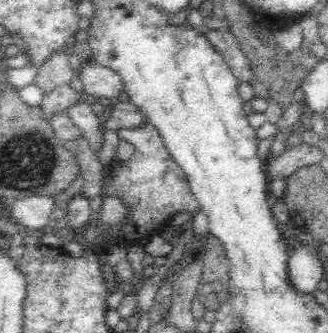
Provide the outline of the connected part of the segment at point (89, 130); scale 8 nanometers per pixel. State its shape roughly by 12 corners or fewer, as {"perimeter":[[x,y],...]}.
{"perimeter":[[80,100],[68,108],[76,127],[90,142],[97,156],[106,128],[98,129],[100,119],[90,101]]}

